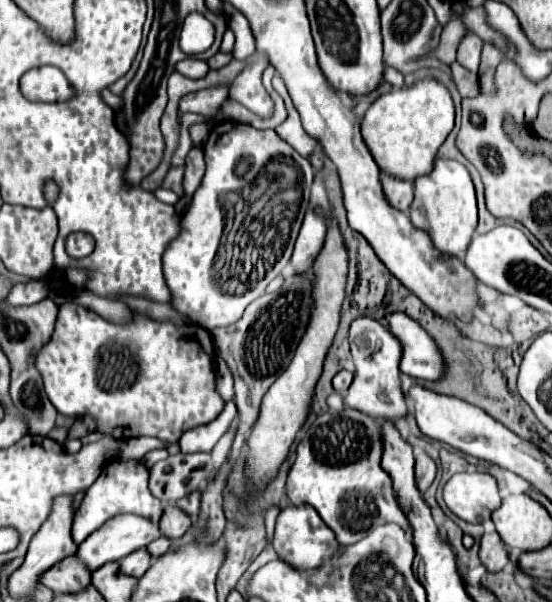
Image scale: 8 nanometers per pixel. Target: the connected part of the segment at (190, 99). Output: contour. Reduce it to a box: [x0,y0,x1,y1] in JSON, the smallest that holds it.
[180,85,228,125]

